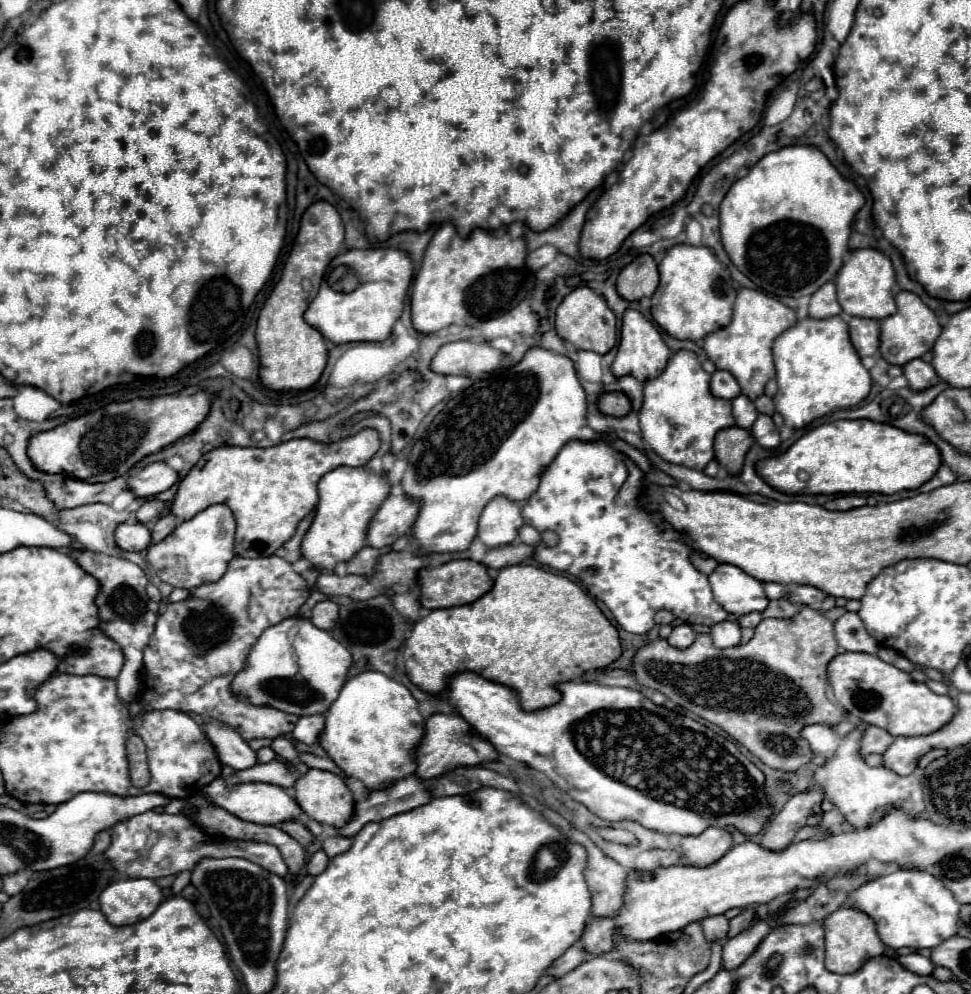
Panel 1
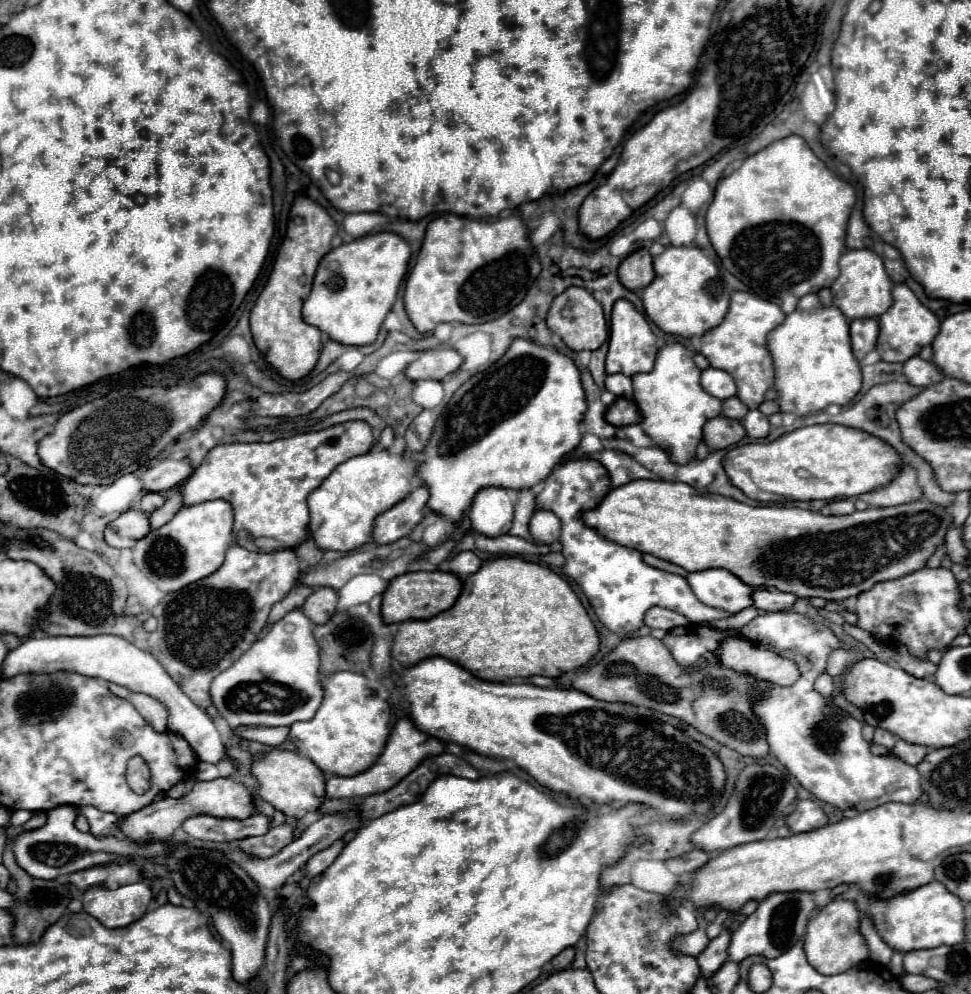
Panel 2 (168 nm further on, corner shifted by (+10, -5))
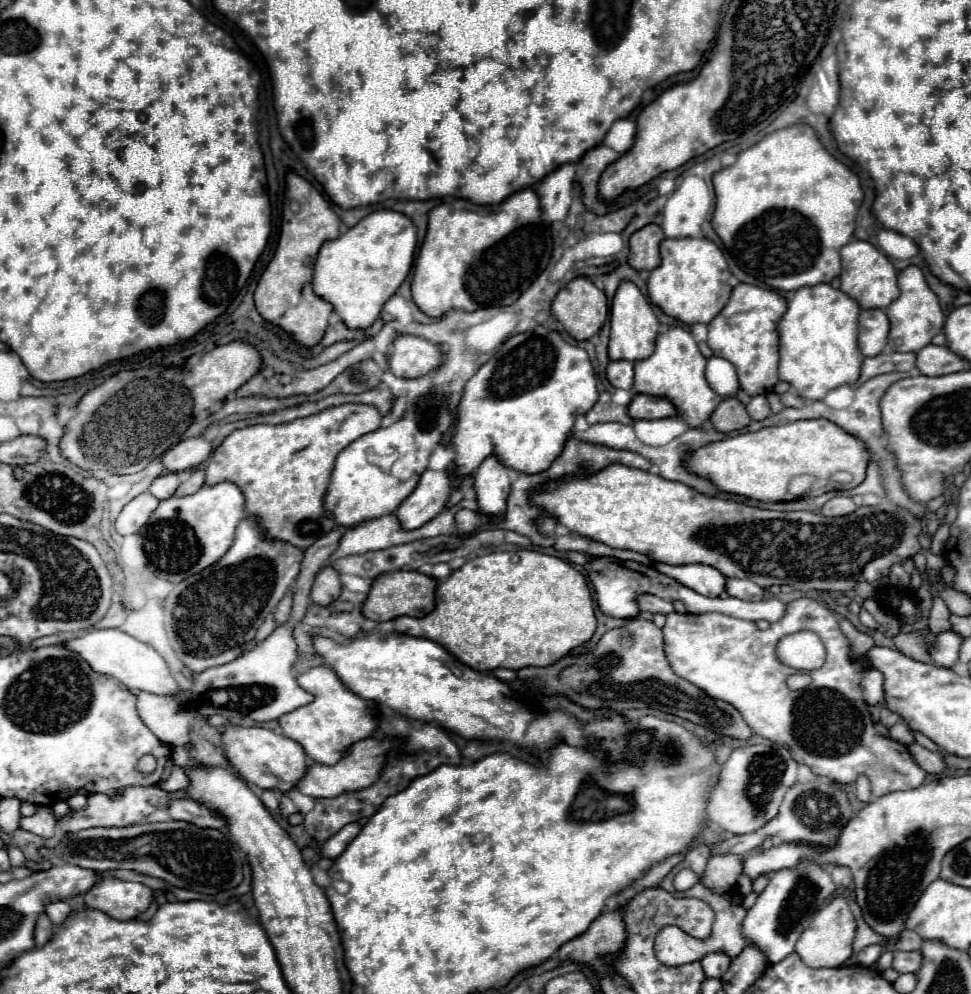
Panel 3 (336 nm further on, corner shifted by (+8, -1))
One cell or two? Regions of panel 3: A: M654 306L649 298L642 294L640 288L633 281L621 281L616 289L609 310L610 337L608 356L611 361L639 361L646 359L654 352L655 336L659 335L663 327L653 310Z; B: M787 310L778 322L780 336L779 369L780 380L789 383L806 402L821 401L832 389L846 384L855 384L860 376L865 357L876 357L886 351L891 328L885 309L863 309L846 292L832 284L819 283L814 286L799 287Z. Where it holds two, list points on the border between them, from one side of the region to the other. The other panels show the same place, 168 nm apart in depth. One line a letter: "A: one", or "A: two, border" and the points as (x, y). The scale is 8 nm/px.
A: one
B: two, border (861, 308), (858, 313), (857, 345), (865, 356)

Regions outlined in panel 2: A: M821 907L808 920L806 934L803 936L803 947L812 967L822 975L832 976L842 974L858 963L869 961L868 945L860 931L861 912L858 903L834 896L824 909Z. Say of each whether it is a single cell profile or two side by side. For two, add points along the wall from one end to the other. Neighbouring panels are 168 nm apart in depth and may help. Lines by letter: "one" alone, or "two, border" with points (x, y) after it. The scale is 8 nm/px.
A: one

